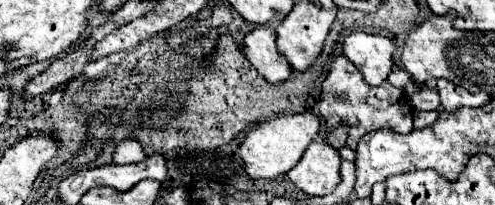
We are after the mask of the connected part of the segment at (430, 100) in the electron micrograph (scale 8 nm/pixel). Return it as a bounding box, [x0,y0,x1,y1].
[410,89,440,111]

